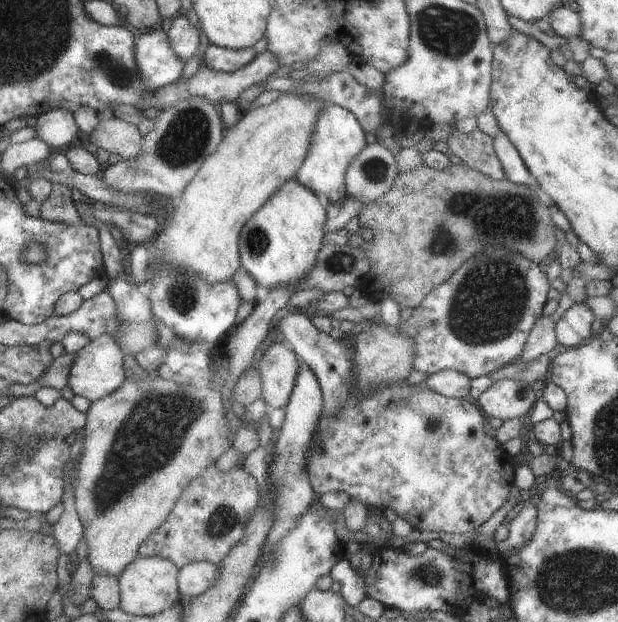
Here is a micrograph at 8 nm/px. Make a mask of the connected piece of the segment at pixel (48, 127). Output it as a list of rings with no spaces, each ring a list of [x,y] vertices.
[[[56,108],[37,115],[32,129],[36,138],[52,148],[69,144],[72,137],[75,137],[78,126],[72,112],[68,109]]]

